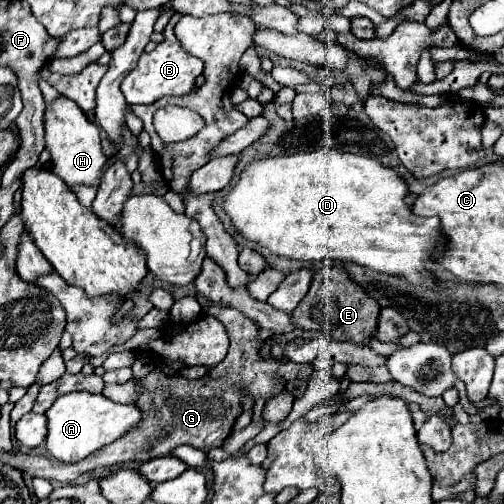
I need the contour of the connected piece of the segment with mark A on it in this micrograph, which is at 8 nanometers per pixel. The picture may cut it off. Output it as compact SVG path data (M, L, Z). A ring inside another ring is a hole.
M71 392L59 396L53 402L53 406L45 412L45 416L49 422L45 446L49 454L61 462L79 462L89 454L93 454L95 450L103 448L105 444L111 444L123 434L135 430L135 426L139 426L141 422L141 410L137 410L135 404L121 406L101 394L89 392Z

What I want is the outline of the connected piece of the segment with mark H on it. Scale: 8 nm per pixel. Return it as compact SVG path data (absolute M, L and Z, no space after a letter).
M59 96L45 110L45 144L51 150L51 164L53 172L61 176L69 186L85 184L91 188L101 186L101 178L105 174L107 156L101 146L99 128L87 120L83 110L69 98Z

